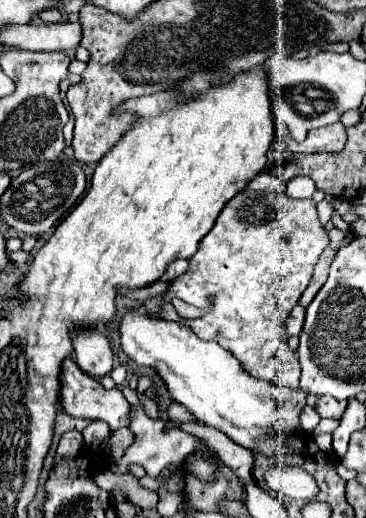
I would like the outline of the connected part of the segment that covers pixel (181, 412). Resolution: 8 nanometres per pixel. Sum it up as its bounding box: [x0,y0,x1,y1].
[169,402,197,422]

